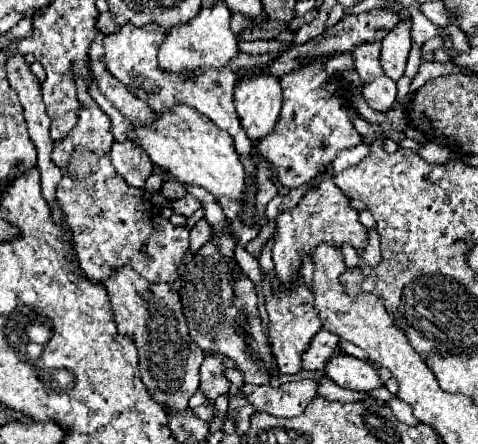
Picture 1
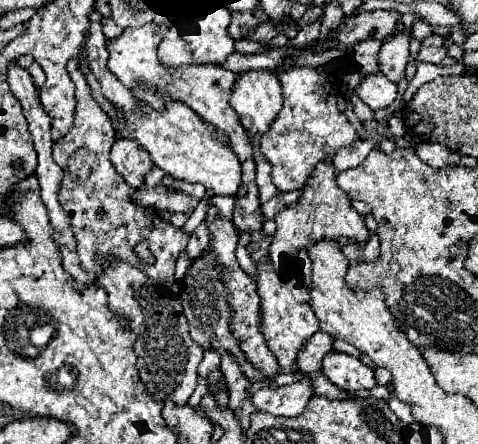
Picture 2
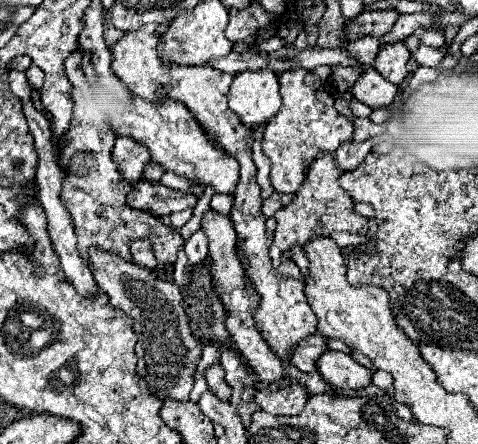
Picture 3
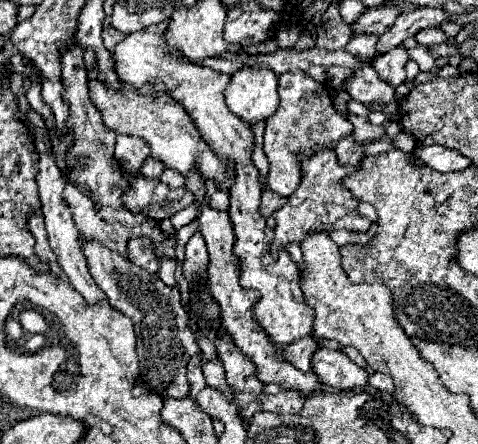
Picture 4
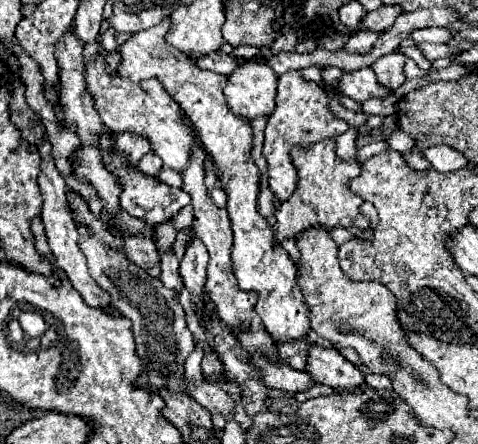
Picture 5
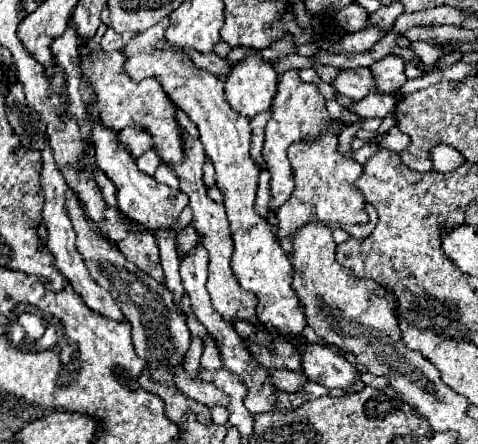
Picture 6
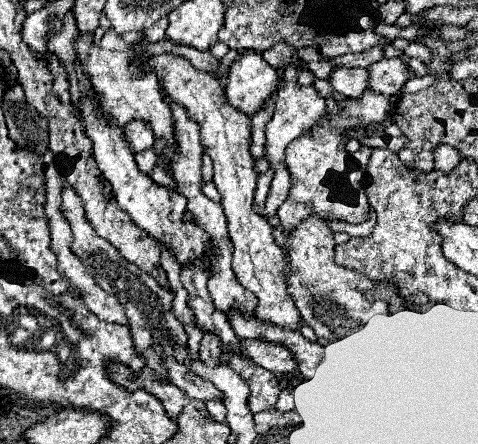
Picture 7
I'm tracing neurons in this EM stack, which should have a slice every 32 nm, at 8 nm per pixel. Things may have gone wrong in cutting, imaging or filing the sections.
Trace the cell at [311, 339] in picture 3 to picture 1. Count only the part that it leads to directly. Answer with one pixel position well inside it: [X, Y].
[326, 345]

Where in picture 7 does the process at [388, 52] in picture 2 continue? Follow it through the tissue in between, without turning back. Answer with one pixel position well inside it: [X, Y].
[389, 76]

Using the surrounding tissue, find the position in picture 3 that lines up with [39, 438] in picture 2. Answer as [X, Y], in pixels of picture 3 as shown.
[39, 438]

